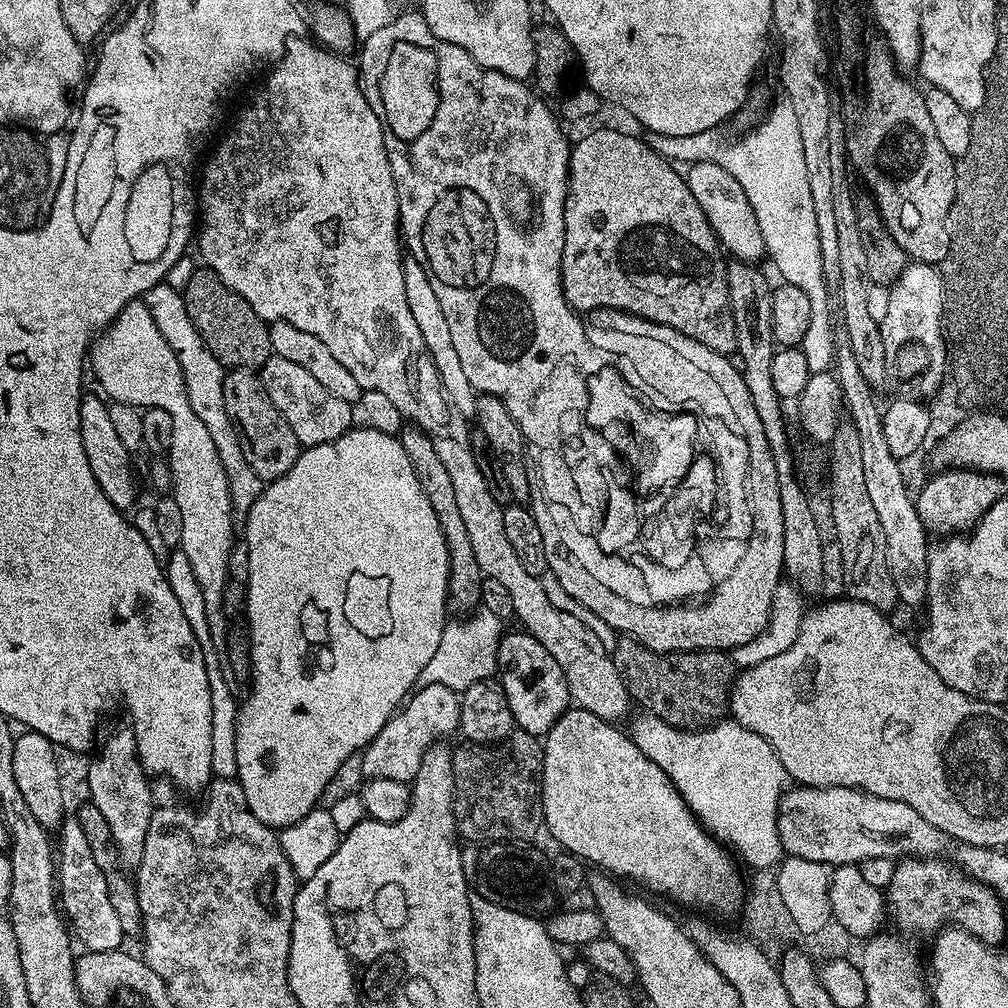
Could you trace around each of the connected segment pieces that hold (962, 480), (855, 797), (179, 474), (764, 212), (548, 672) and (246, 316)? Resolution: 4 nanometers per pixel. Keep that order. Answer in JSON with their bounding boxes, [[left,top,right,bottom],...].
[[915,468,1006,534],[778,786,950,866],[90,299,235,685],[658,99,826,295],[496,631,570,738],[182,267,271,370]]

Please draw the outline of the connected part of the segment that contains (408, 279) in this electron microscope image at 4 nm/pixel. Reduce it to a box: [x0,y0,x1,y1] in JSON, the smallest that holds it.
[402,255,478,418]

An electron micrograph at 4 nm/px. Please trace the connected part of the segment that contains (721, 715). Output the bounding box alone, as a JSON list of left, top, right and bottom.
[611,634,738,732]

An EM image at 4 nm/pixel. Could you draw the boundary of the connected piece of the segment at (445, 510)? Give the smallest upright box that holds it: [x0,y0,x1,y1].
[398,426,482,614]

